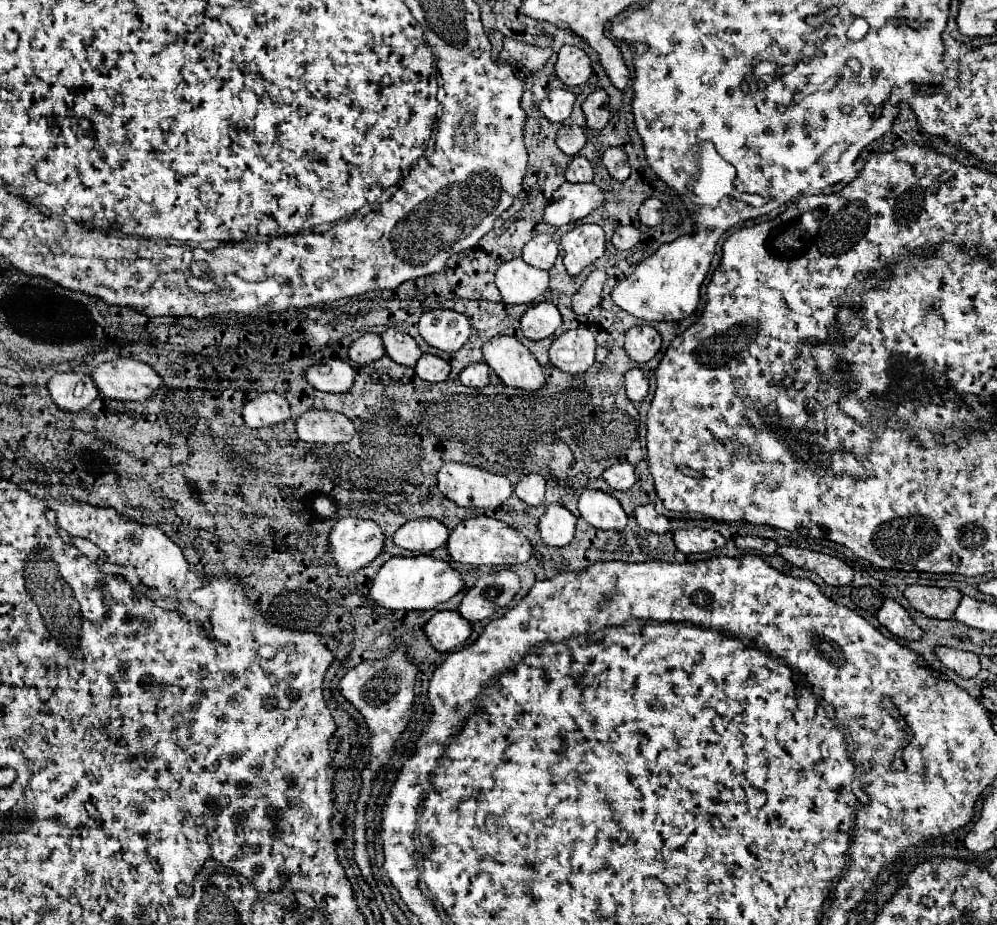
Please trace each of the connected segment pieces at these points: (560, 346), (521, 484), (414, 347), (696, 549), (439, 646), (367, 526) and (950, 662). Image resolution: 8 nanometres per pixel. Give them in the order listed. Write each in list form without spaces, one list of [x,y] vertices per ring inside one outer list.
[[[586,327],[570,329],[556,337],[550,345],[552,365],[570,375],[584,373],[594,363],[594,353],[596,353],[594,335]]]
[[[532,473],[532,475],[526,475],[522,477],[516,485],[514,485],[514,493],[526,503],[526,505],[542,505],[544,503],[544,477],[538,475],[538,473]]]
[[[390,327],[386,333],[382,333],[382,341],[384,341],[386,353],[390,355],[390,359],[394,359],[400,365],[414,367],[422,355],[418,343],[408,333],[396,327]]]
[[[690,527],[690,529],[676,531],[674,543],[682,553],[688,555],[688,553],[706,553],[706,551],[714,551],[718,547],[724,547],[726,539],[714,529]]]
[[[436,611],[424,625],[424,635],[428,637],[430,645],[440,653],[462,647],[468,641],[470,633],[470,621],[460,617],[458,611]]]
[[[346,517],[330,529],[328,547],[332,563],[342,571],[354,573],[382,553],[384,535],[374,521]]]
[[[936,647],[934,653],[938,655],[944,667],[956,671],[960,677],[974,677],[980,671],[980,661],[978,661],[978,655],[974,653],[950,649],[950,647]]]

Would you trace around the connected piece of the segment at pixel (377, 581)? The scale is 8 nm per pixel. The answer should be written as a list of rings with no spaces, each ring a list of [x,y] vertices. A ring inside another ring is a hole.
[[[418,555],[418,557],[390,557],[376,573],[372,587],[370,587],[370,599],[378,603],[380,607],[386,607],[390,611],[410,611],[410,609],[434,609],[436,605],[448,601],[456,593],[464,589],[464,583],[460,579],[460,573],[454,571],[446,561],[434,559],[430,555]]]

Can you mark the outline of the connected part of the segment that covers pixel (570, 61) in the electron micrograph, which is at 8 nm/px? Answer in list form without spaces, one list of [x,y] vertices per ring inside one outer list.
[[[564,45],[558,51],[556,75],[568,87],[582,85],[592,75],[592,61],[590,61],[590,57],[582,49],[572,47],[572,45]]]

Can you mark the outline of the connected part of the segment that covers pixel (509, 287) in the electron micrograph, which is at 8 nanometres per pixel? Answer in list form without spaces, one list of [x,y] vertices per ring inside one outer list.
[[[512,259],[496,271],[496,285],[504,303],[534,303],[548,289],[548,271]]]

